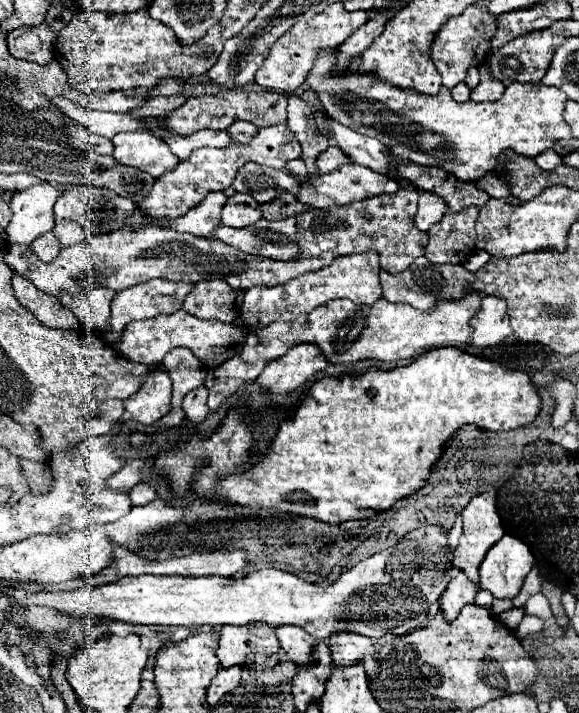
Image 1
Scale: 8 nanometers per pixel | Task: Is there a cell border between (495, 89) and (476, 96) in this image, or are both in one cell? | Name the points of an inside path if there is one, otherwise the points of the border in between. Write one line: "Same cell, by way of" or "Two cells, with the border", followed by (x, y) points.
Same cell, by way of (486, 93)

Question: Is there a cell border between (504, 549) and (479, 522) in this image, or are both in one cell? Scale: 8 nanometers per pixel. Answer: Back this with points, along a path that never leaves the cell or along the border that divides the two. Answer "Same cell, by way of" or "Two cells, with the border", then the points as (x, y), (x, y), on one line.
Two cells, with the border (480, 586), (480, 565), (483, 563), (487, 552), (506, 533)

